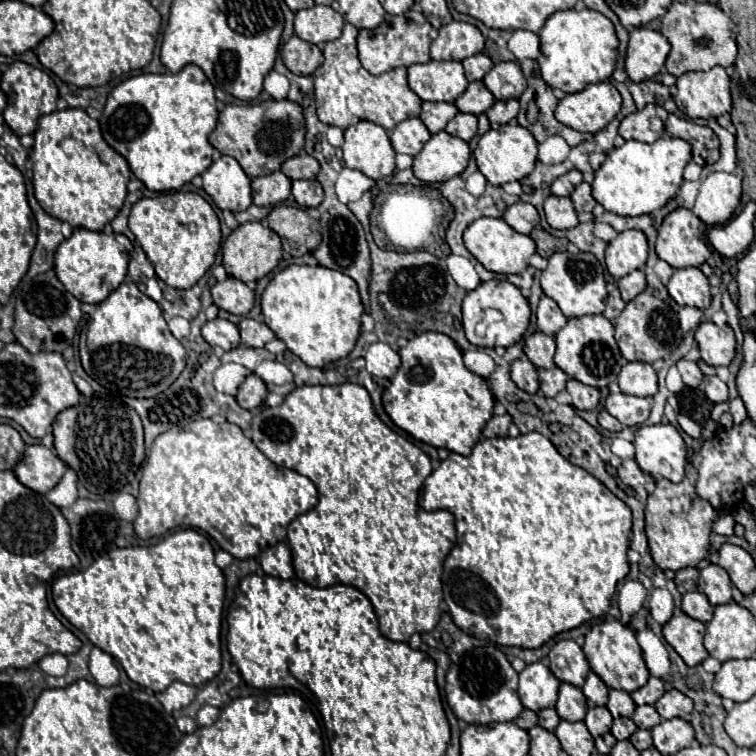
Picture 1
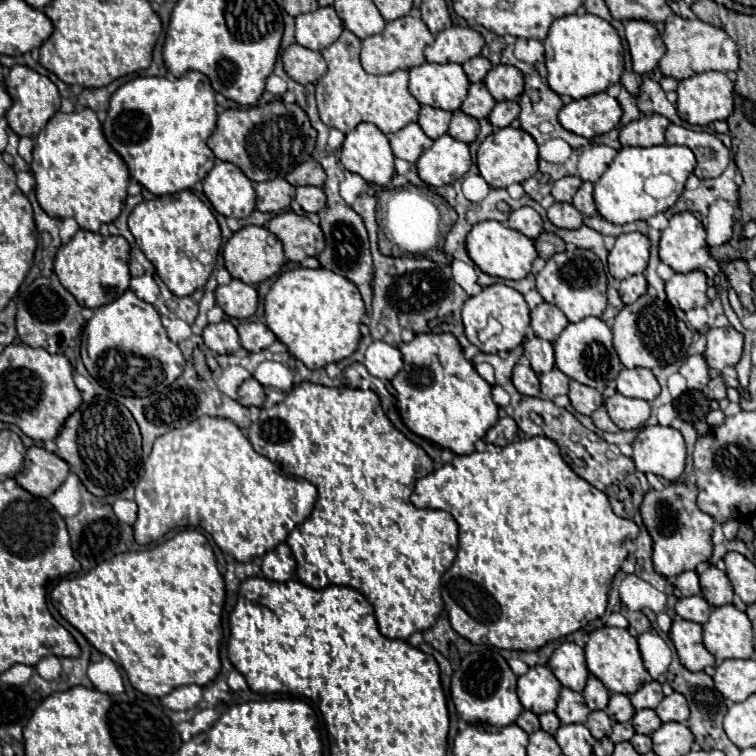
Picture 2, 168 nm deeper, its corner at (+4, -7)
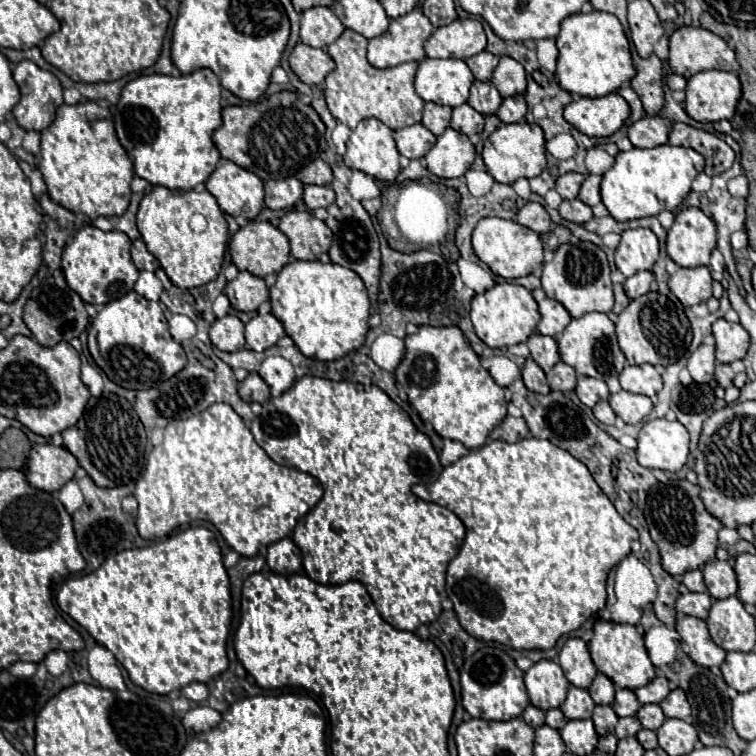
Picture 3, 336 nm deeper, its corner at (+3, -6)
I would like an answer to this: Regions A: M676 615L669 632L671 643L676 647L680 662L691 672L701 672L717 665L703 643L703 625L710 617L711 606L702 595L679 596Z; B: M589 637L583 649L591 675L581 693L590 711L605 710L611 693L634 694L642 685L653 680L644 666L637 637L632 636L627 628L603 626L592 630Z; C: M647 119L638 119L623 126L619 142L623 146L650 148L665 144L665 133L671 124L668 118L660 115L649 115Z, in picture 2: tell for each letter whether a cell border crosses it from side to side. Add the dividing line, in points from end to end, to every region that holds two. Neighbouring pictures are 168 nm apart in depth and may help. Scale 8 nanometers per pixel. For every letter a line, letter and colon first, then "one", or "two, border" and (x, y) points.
A: two, border (676, 615), (689, 620), (702, 625)
B: two, border (591, 675), (594, 675), (611, 692)
C: one

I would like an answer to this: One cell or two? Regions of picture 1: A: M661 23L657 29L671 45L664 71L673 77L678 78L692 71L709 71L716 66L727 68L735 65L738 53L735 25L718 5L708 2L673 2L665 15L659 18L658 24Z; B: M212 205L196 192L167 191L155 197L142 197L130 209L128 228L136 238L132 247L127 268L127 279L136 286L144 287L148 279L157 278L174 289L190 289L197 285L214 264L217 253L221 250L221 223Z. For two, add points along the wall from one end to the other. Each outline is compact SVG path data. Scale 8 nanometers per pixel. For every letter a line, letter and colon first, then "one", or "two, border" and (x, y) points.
A: one
B: two, border (136, 243), (141, 247), (156, 276)

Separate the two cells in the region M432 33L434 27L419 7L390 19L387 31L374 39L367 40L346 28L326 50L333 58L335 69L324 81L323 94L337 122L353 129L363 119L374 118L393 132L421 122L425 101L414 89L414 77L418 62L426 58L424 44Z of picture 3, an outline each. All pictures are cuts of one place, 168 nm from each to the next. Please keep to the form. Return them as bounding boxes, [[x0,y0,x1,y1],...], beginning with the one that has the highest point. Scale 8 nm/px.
[[367,7,434,69],[324,29,425,131]]

